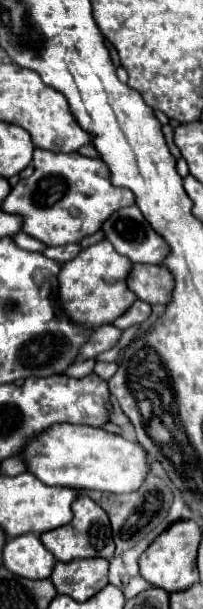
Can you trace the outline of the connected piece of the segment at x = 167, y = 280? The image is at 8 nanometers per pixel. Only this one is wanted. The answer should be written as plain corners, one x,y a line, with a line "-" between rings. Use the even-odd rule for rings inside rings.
134,265
128,287
150,305
166,305
172,297
172,273
164,265

